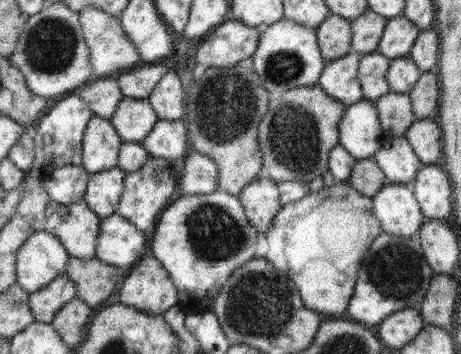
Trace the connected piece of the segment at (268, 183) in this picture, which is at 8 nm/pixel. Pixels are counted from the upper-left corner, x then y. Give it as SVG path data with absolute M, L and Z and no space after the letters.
M265 174L258 176L243 187L238 198L249 223L258 232L266 232L271 227L273 218L283 207L279 196L277 183Z

